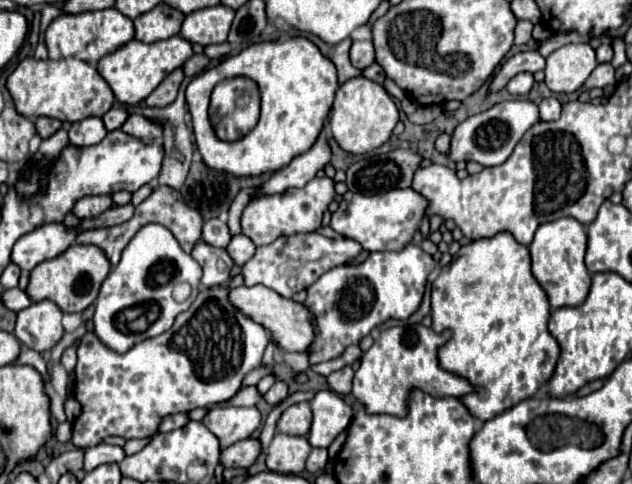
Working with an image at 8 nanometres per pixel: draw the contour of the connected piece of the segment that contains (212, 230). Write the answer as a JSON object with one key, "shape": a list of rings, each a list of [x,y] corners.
{"shape":[[[209,219],[203,225],[203,235],[201,239],[213,247],[227,247],[231,241],[227,223],[221,223],[219,219]]]}

